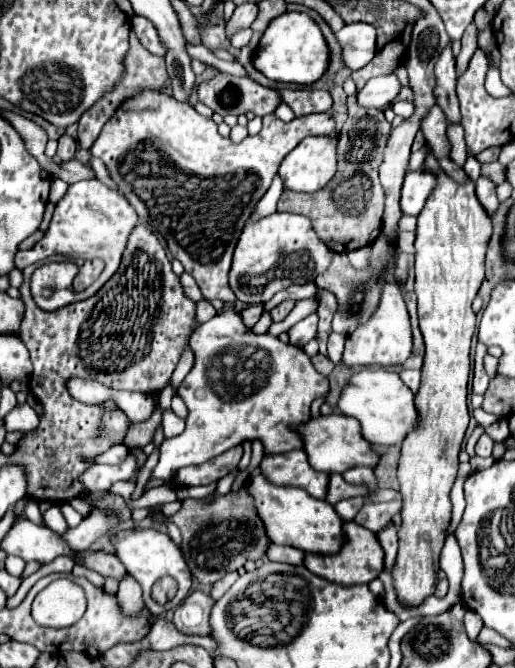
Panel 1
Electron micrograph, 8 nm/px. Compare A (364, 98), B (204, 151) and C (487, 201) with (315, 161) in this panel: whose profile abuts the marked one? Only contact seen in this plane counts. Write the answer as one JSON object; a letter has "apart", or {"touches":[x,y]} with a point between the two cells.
{"A":"apart","B":{"touches":[299,142]},"C":"apart"}

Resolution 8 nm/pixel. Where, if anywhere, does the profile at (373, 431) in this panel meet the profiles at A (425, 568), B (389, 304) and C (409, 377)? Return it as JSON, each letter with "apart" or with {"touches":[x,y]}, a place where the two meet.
{"A":{"touches":[415,418]},"B":{"touches":[374,366]},"C":{"touches":[406,384]}}

